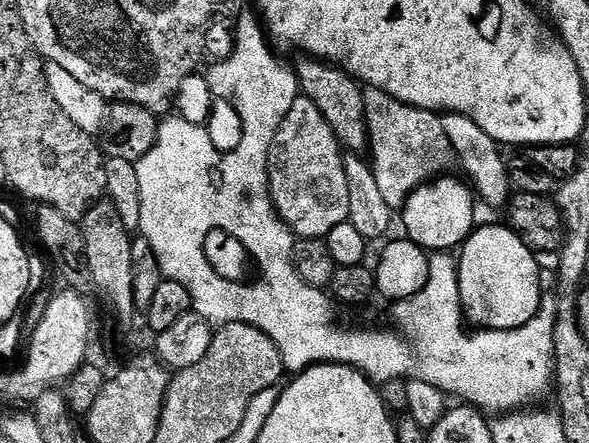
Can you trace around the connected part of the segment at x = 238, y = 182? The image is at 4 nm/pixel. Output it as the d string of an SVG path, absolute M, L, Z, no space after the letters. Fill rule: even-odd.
M172 114L169 115L167 118L160 120L160 129L158 130L158 138L156 139L156 144L152 147L150 150L150 154L146 154L143 158L140 160L135 161L136 165L136 173L138 174L138 186L140 187L140 193L142 194L142 218L140 219L140 227L138 229L139 235L142 237L143 240L146 242L150 242L150 246L154 250L154 254L158 258L158 266L160 267L160 274L161 277L165 280L173 280L174 282L182 282L182 286L186 286L190 290L190 298L192 299L192 312L195 313L197 316L201 316L204 321L206 321L208 324L211 324L213 326L223 326L226 324L249 324L250 326L254 326L258 330L262 330L266 333L267 336L271 338L271 340L274 342L274 346L278 346L278 350L280 351L280 357L282 358L282 362L284 363L285 369L289 373L292 374L299 374L305 370L311 369L313 364L345 364L346 366L350 366L351 368L356 368L360 373L362 373L364 376L368 377L369 380L373 382L383 382L388 381L390 379L402 379L405 381L414 380L418 382L425 382L429 383L430 386L436 386L440 390L444 392L444 394L450 398L458 397L462 400L462 402L465 402L467 405L470 405L471 407L477 407L480 411L491 415L492 414L498 414L500 412L508 412L510 410L514 410L516 408L520 408L536 399L538 399L540 396L544 395L546 390L548 391L551 389L553 380L554 380L554 369L555 369L555 356L553 354L553 344L542 344L540 342L540 336L553 336L553 326L556 324L556 314L555 314L555 301L553 299L548 300L548 298L543 299L540 303L540 308L536 312L535 317L530 320L527 324L525 324L522 327L515 328L514 330L506 330L506 331L490 331L488 329L479 329L479 330L470 330L469 333L466 332L466 316L464 313L464 309L461 306L461 292L460 292L460 273L458 271L458 264L455 259L451 255L448 254L436 254L433 255L430 259L430 278L426 282L426 286L420 291L420 293L417 294L417 296L412 296L408 300L404 300L404 324L408 324L408 328L412 328L412 336L409 336L407 334L404 334L402 332L396 333L395 331L392 332L363 332L360 328L339 328L338 325L336 325L336 316L334 313L332 313L332 307L334 307L333 301L330 299L329 293L325 291L325 289L322 288L315 288L314 286L310 286L306 282L302 282L302 278L298 278L298 274L294 270L294 266L292 265L292 246L294 243L294 233L291 228L288 227L287 224L284 223L283 220L280 219L280 213L277 212L276 207L272 204L272 193L268 190L268 155L270 154L270 150L266 150L266 153L260 152L260 166L258 166L258 170L254 170L254 172L250 172L250 174L240 174L240 176L206 176L204 174L204 170L198 170L198 168L192 168L194 164L192 164L192 152L184 152L184 130L186 130L186 126L184 126L184 119L179 114ZM217 228L220 232L225 232L228 236L233 236L234 239L237 240L238 243L240 243L240 252L242 255L245 256L246 259L248 259L248 264L252 268L257 268L258 271L260 271L261 280L252 280L248 284L248 280L246 277L243 276L242 273L236 272L234 274L230 272L226 272L222 270L220 267L216 266L214 260L214 256L210 249L204 248L204 243L208 240L208 235L211 234L212 231Z

